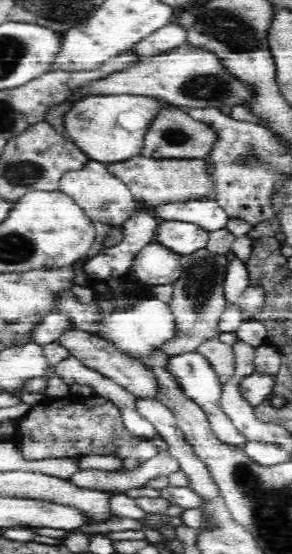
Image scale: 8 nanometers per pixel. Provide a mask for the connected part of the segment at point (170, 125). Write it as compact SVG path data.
M168 105L150 122L145 133L143 157L153 157L155 160L197 160L205 159L213 151L217 143L217 134L211 127L201 121L193 120L177 105Z

